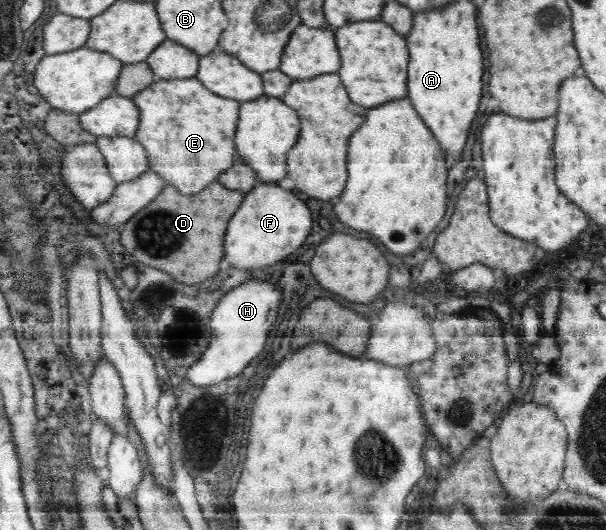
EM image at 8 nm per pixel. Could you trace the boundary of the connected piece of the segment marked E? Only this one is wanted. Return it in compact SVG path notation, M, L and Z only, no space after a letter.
M197 76L184 79L164 79L135 95L142 111L142 123L136 138L143 143L151 157L151 170L164 176L169 186L175 186L186 196L199 195L219 180L226 169L238 160L235 131L239 118L239 100L218 95Z

